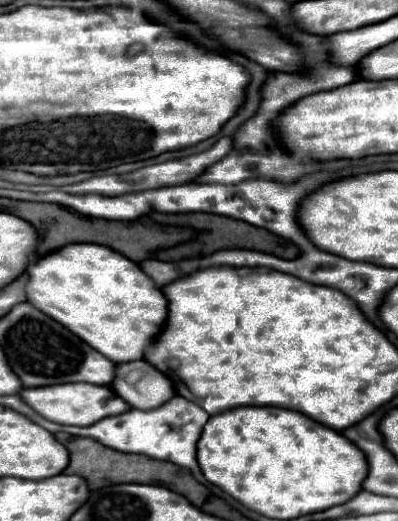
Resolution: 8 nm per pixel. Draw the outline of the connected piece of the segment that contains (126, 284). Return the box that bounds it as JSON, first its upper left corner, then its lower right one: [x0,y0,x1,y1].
[26,243,168,363]

